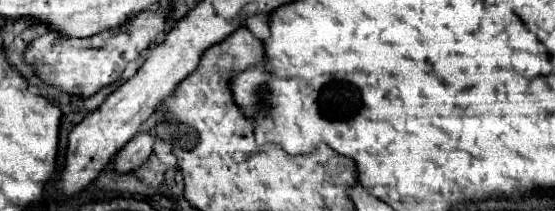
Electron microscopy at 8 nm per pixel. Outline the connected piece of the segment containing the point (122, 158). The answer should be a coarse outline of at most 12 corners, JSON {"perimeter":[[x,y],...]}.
{"perimeter":[[135,135],[113,157],[115,173],[131,173],[153,151],[155,135]]}

